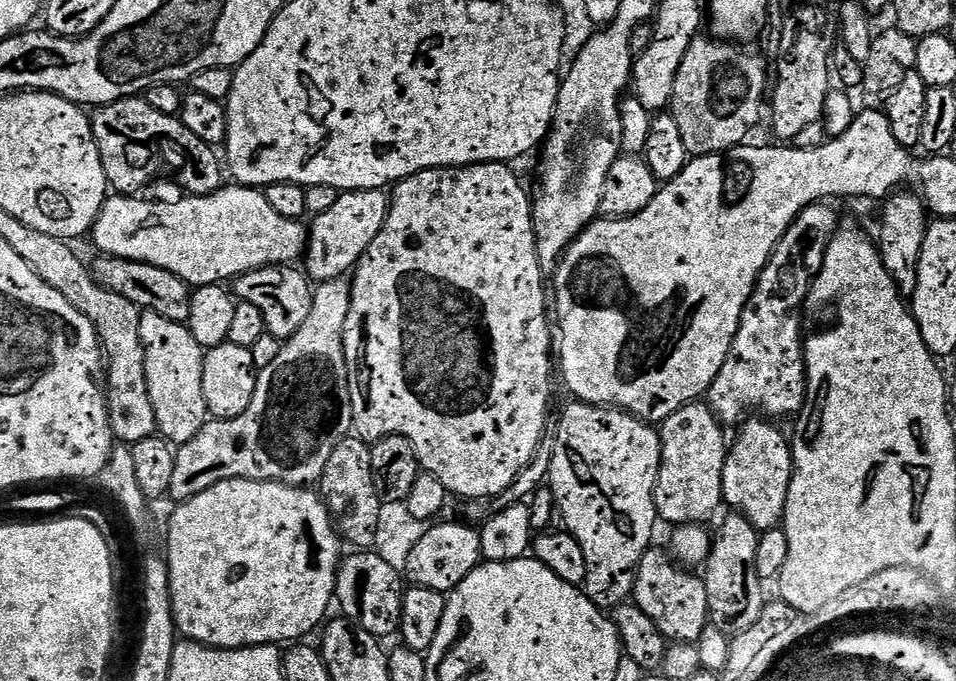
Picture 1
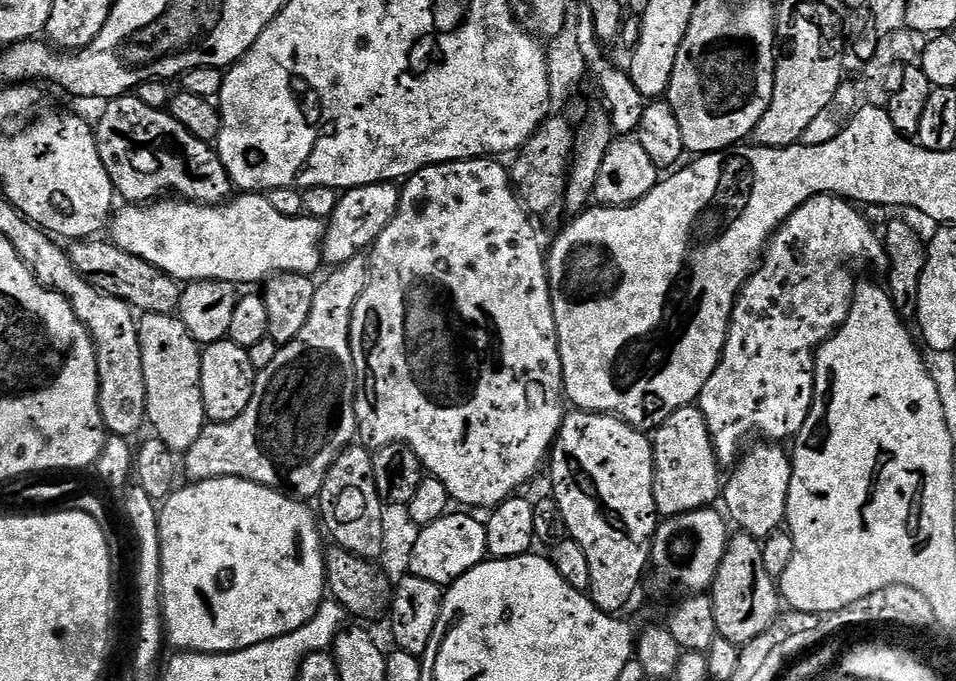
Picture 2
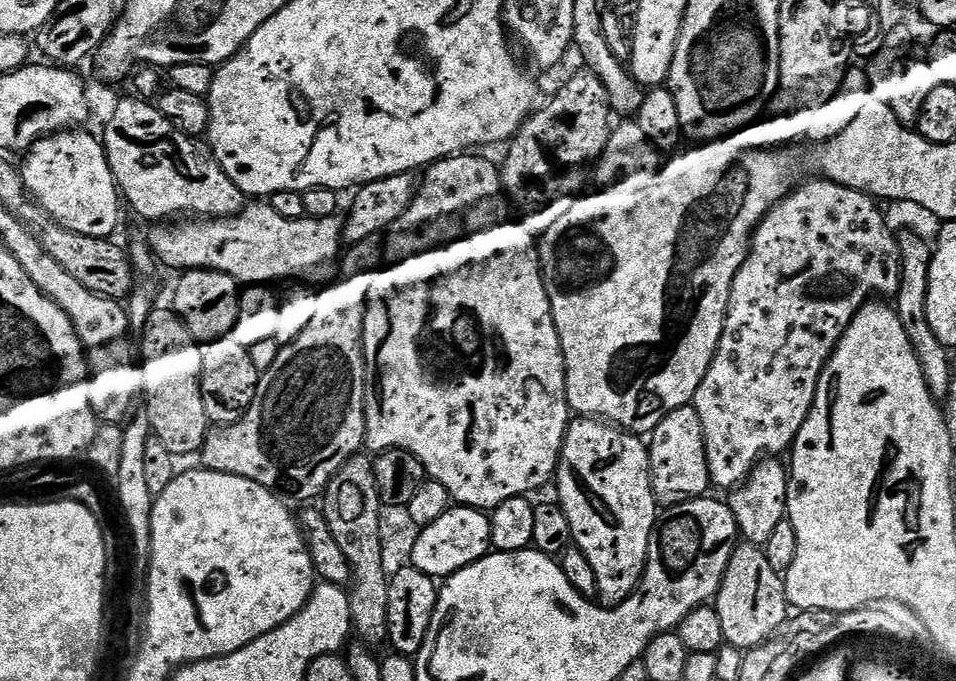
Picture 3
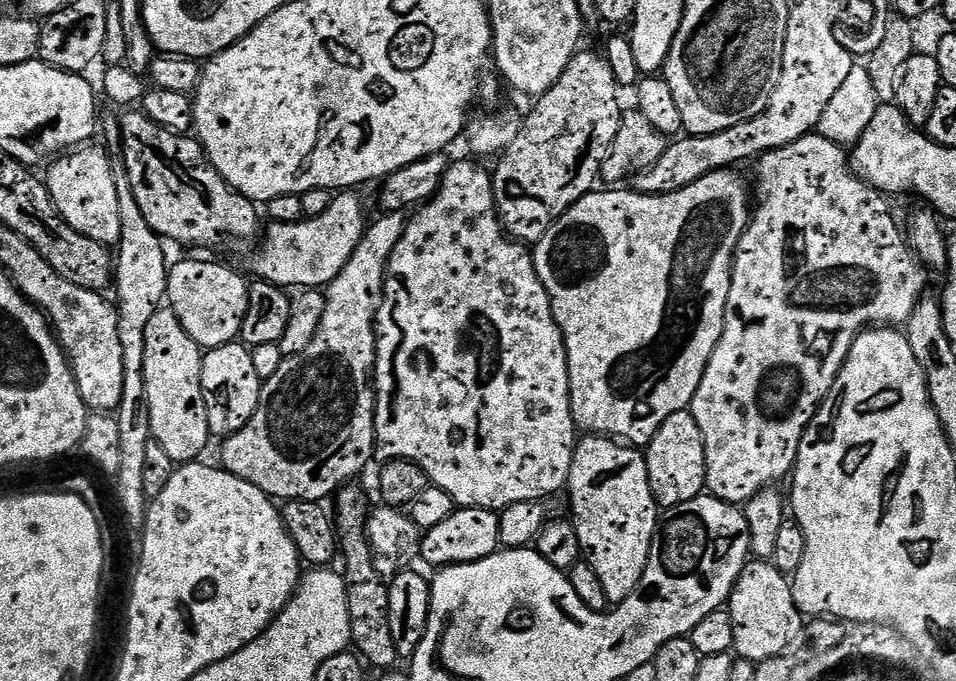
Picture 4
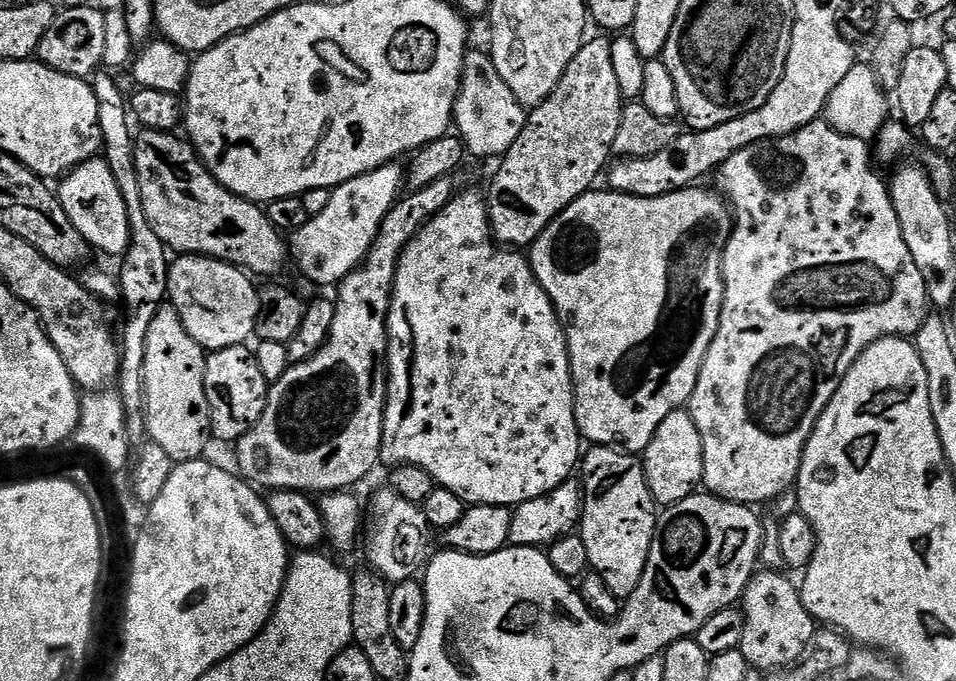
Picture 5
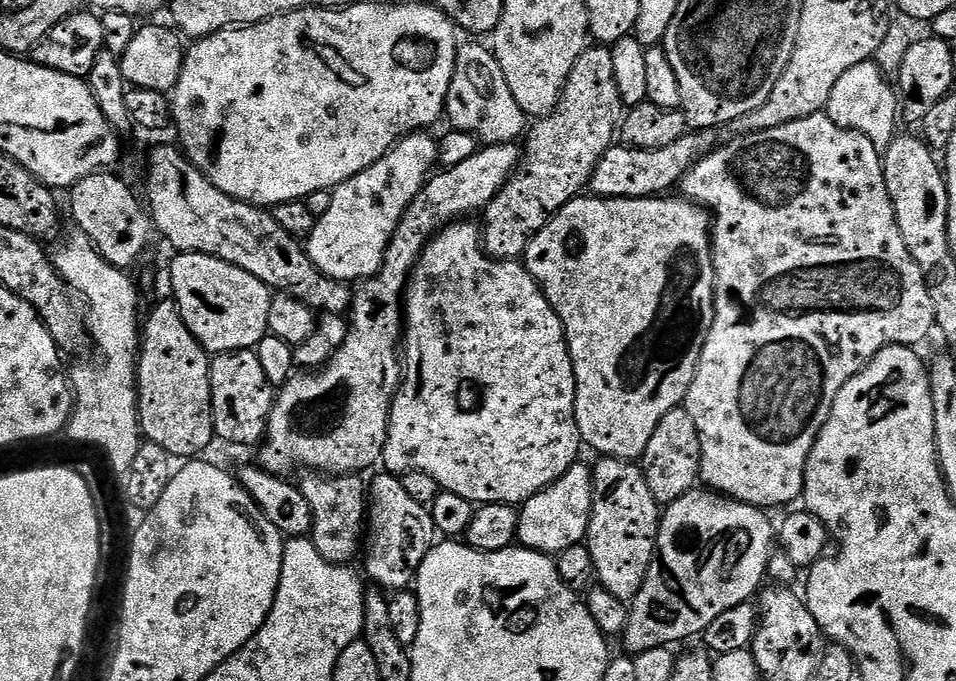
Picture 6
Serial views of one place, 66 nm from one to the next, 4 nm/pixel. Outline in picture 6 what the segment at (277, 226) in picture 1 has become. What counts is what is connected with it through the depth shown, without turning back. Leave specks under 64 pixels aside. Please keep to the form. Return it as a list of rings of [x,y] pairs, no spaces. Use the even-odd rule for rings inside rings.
[[[421,130],[403,136],[387,154],[378,158],[378,162],[374,162],[374,166],[354,174],[354,178],[342,182],[332,192],[330,210],[326,210],[326,214],[322,214],[317,219],[314,230],[306,241],[310,262],[314,262],[319,272],[326,274],[331,280],[363,282],[378,271],[384,261],[386,246],[390,238],[394,238],[394,230],[398,230],[398,222],[402,222],[402,214],[408,209],[410,202],[414,202],[414,198],[428,181],[433,171],[432,163],[434,165],[437,163],[438,140],[436,136],[434,138],[428,135],[432,134]]]

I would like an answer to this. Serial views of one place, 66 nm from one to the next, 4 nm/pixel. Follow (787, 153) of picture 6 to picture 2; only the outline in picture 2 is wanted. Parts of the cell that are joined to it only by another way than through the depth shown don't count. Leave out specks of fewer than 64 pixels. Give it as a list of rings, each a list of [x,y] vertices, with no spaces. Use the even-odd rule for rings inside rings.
[[[841,196],[810,198],[772,233],[760,263],[744,284],[732,311],[722,358],[714,374],[710,374],[710,382],[702,386],[698,401],[721,469],[731,469],[740,459],[747,436],[785,442],[802,430],[814,398],[816,351],[846,322],[852,295],[858,287],[848,264],[873,264],[883,269],[888,263],[883,239],[860,212],[863,211],[857,205]]]

